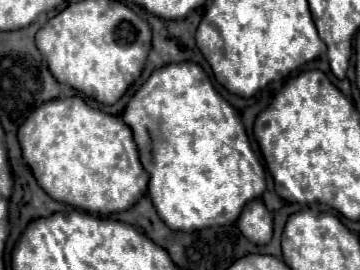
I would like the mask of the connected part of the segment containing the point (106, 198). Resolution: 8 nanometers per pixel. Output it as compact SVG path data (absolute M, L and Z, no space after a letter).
M79 96L65 100L57 98L39 106L23 122L17 138L23 150L23 160L29 164L39 186L59 202L71 204L91 214L113 214L131 208L147 192L149 176L141 164L139 148L133 140L131 128L127 128L127 124L119 116L87 106Z

